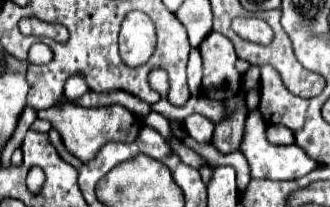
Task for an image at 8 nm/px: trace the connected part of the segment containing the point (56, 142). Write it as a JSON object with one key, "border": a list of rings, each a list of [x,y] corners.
{"border":[[[50,129],[48,131],[48,137],[50,137],[50,143],[54,145],[54,149],[58,151],[58,155],[66,161],[66,163],[70,163],[70,165],[74,165],[76,169],[82,165],[82,161],[80,159],[76,159],[74,155],[70,155],[68,151],[66,151],[66,147],[64,147],[64,143],[62,143],[62,139],[60,139],[60,135],[54,131],[54,129]]]}

